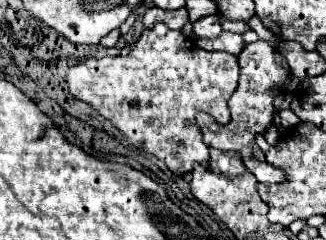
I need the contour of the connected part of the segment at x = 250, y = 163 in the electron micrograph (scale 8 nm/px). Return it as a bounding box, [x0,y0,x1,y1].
[196,40,290,184]

